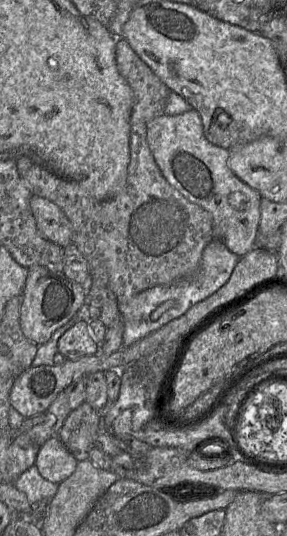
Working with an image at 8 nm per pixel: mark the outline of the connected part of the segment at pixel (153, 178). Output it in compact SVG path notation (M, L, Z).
M122 37L117 38L116 42L116 65L131 87L134 101L130 117L130 161L127 179L125 187L115 197L97 200L75 182L57 176L28 156L18 157L16 162L20 176L29 185L33 195L49 199L65 213L73 228L72 241L87 260L90 275L92 268L104 267L120 304L148 288L171 285L191 278L197 272L206 246L214 240L214 233L212 214L189 201L167 181L147 142L147 125L155 117L165 114L170 90Z

